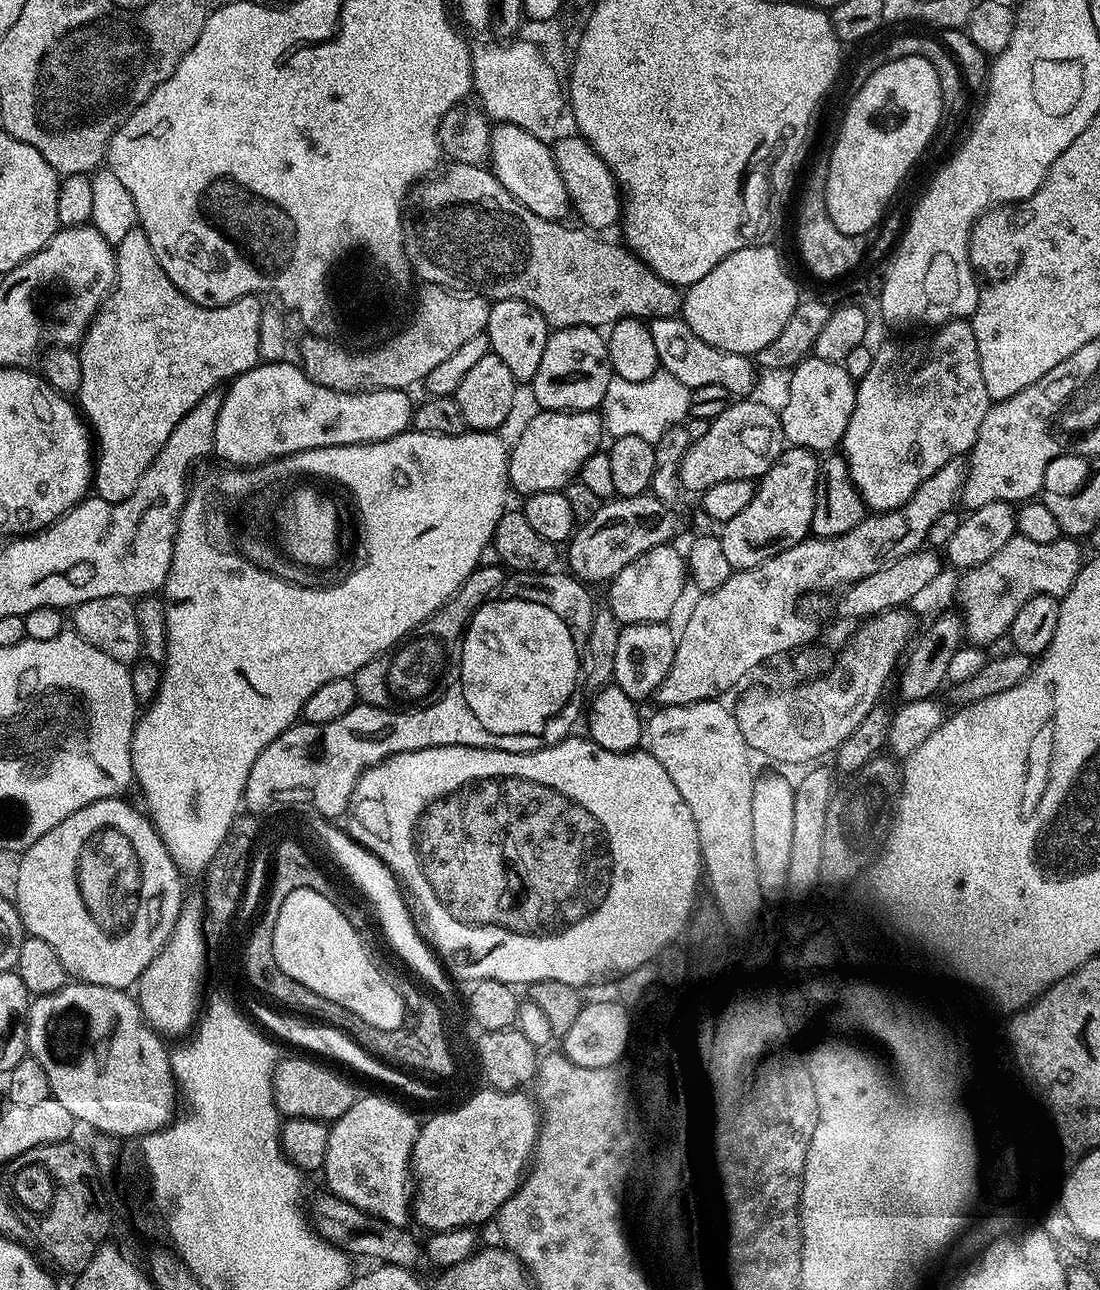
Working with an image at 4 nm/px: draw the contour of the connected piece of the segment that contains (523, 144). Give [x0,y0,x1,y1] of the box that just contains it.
[490,123,570,221]

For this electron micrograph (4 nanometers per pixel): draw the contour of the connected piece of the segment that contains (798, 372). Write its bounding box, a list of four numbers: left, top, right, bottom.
[778,355,857,454]

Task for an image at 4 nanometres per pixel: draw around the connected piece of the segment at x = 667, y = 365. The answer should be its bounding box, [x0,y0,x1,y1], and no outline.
[648,315,758,398]

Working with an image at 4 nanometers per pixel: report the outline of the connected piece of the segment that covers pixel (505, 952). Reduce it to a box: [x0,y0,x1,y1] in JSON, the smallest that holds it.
[346,735,704,990]

